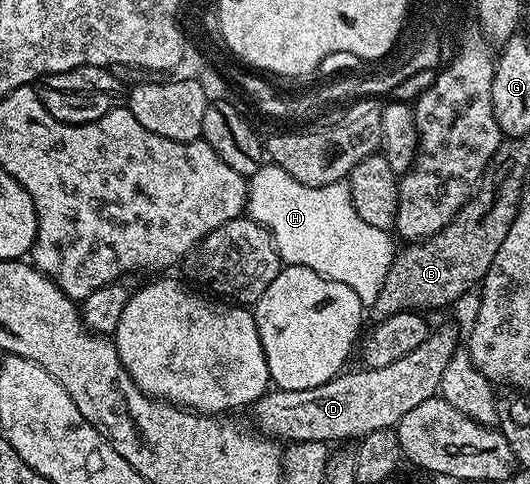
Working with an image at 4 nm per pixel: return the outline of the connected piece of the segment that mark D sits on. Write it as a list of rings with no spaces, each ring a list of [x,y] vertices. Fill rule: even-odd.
[[[440,325],[436,329],[435,326],[424,342],[410,351],[410,355],[402,355],[402,359],[381,369],[364,367],[361,373],[344,371],[322,383],[322,387],[310,387],[306,391],[269,388],[251,406],[251,420],[260,432],[281,443],[333,443],[348,441],[351,437],[363,439],[374,431],[395,429],[402,415],[410,415],[418,403],[426,403],[426,399],[439,394],[442,371],[446,371],[446,363],[450,363],[457,352],[455,327]]]

